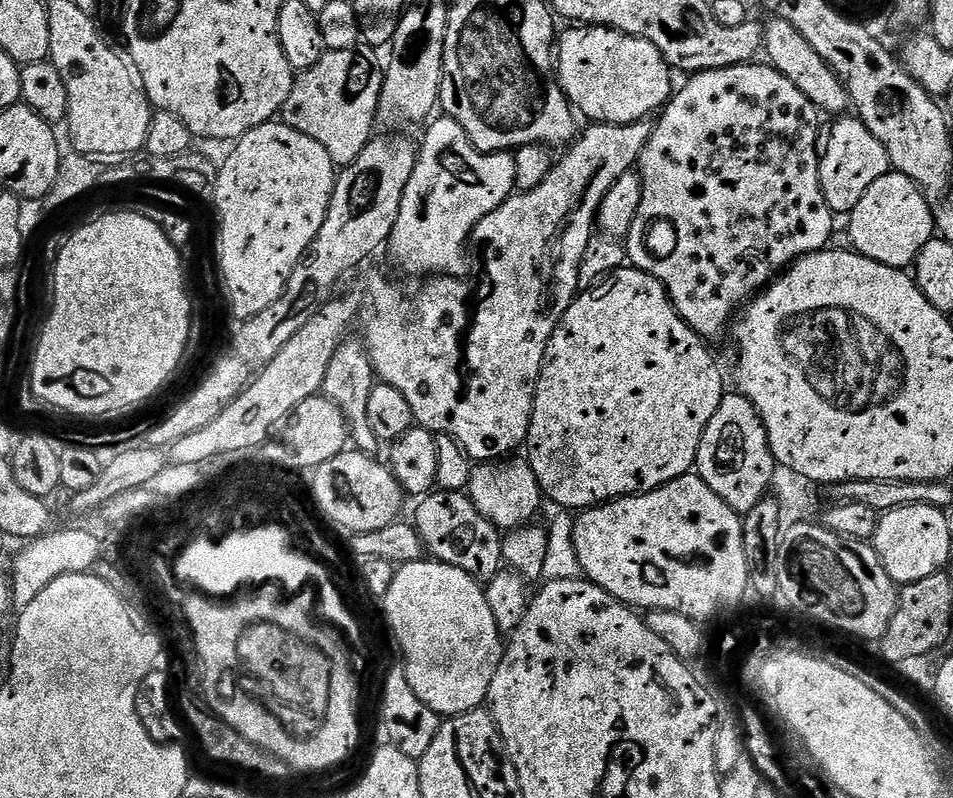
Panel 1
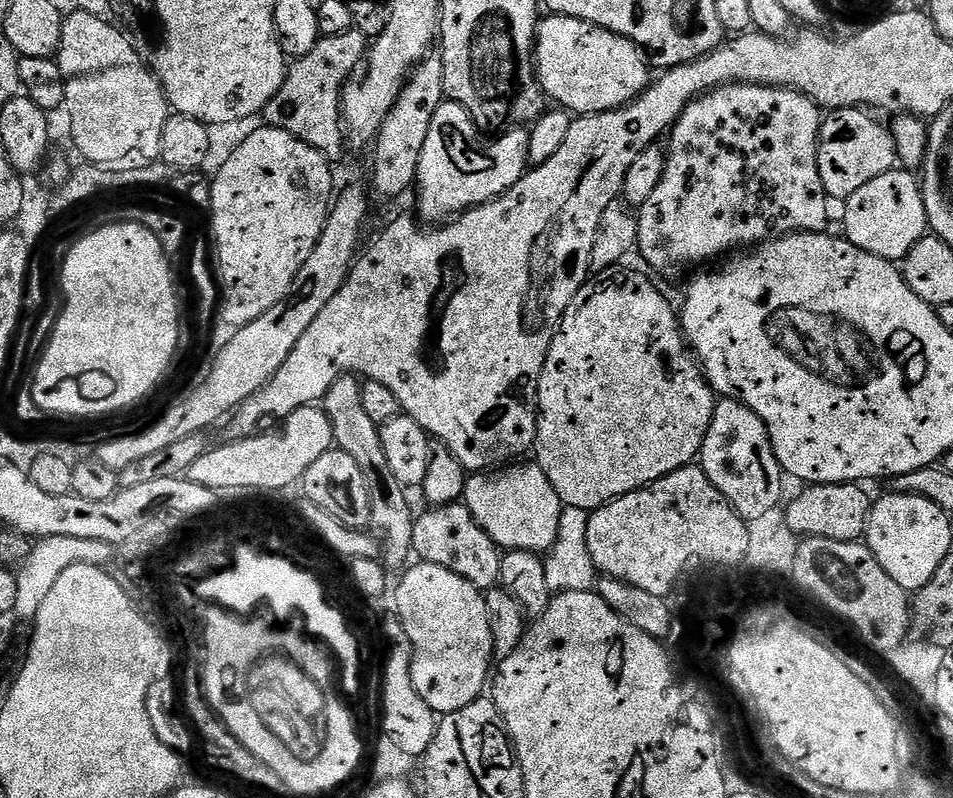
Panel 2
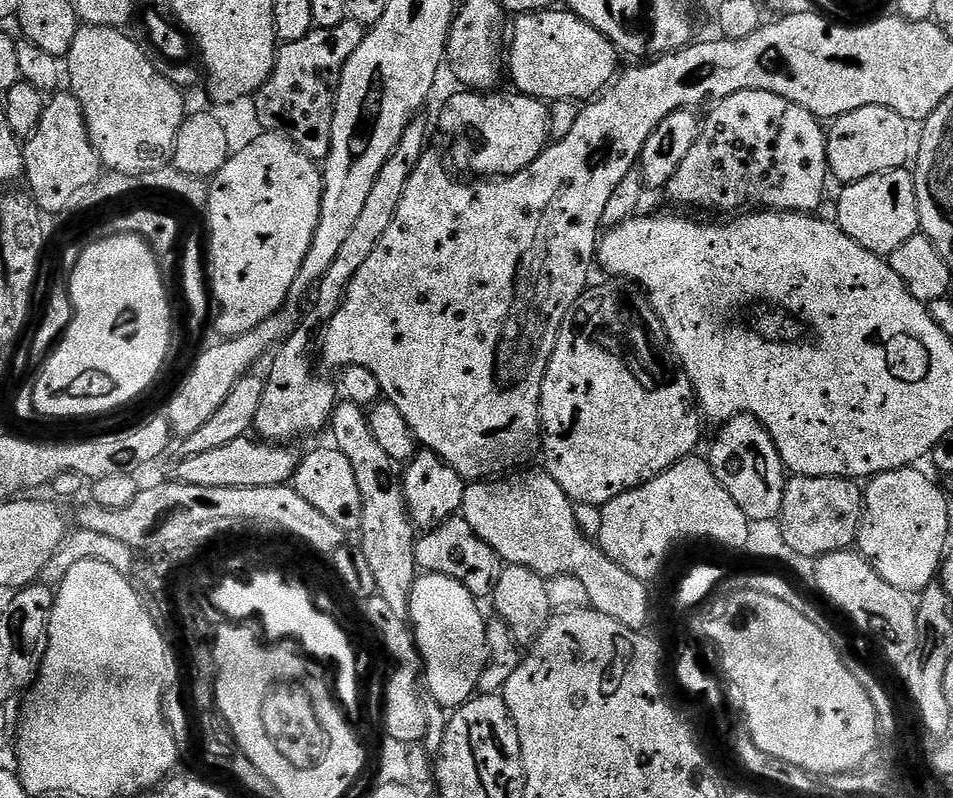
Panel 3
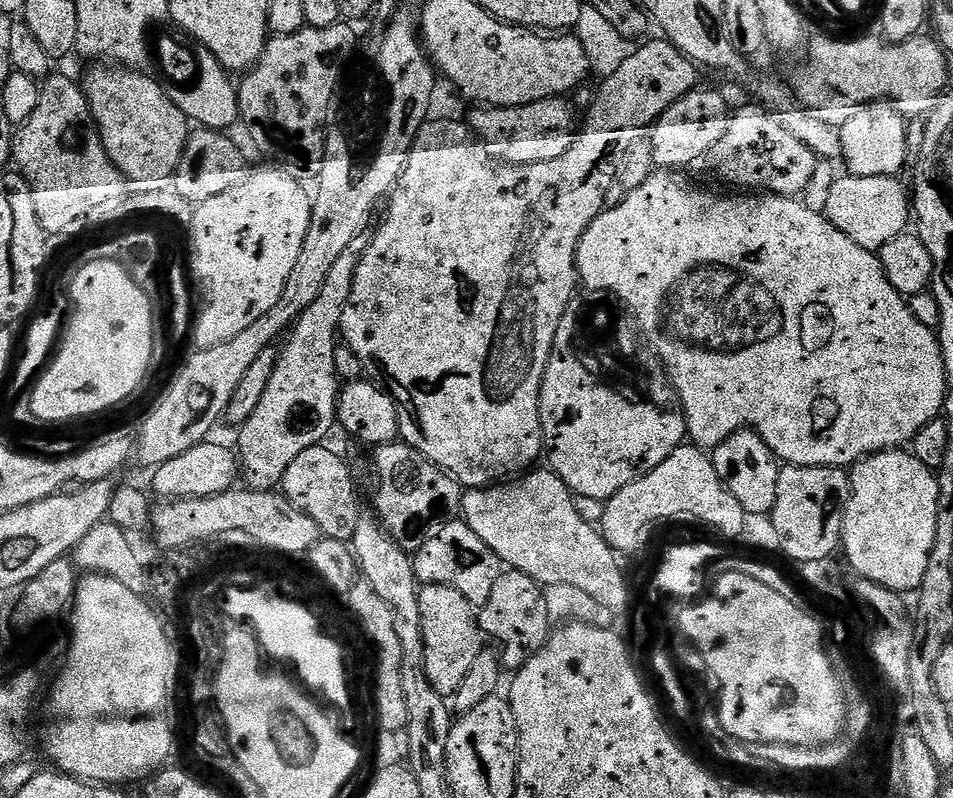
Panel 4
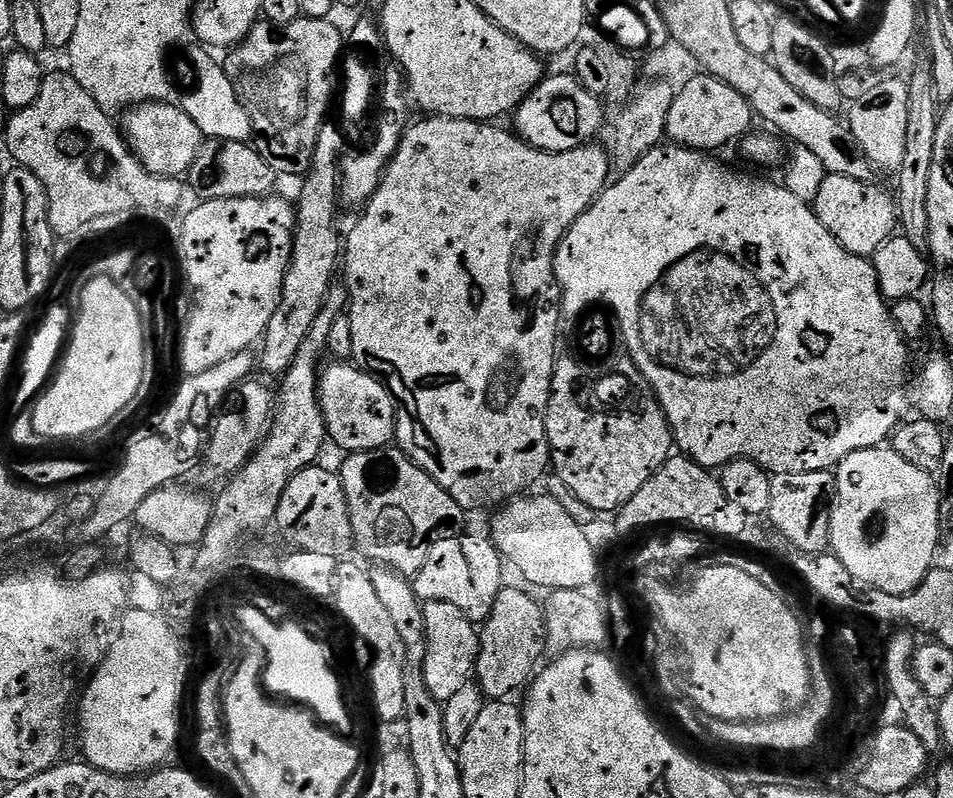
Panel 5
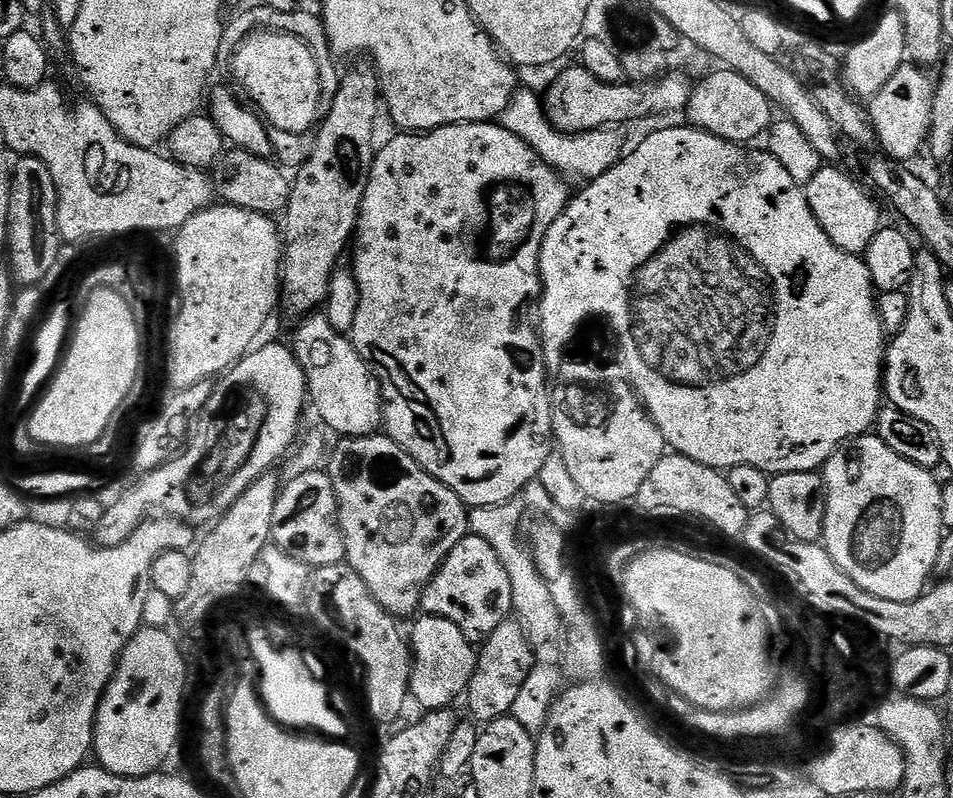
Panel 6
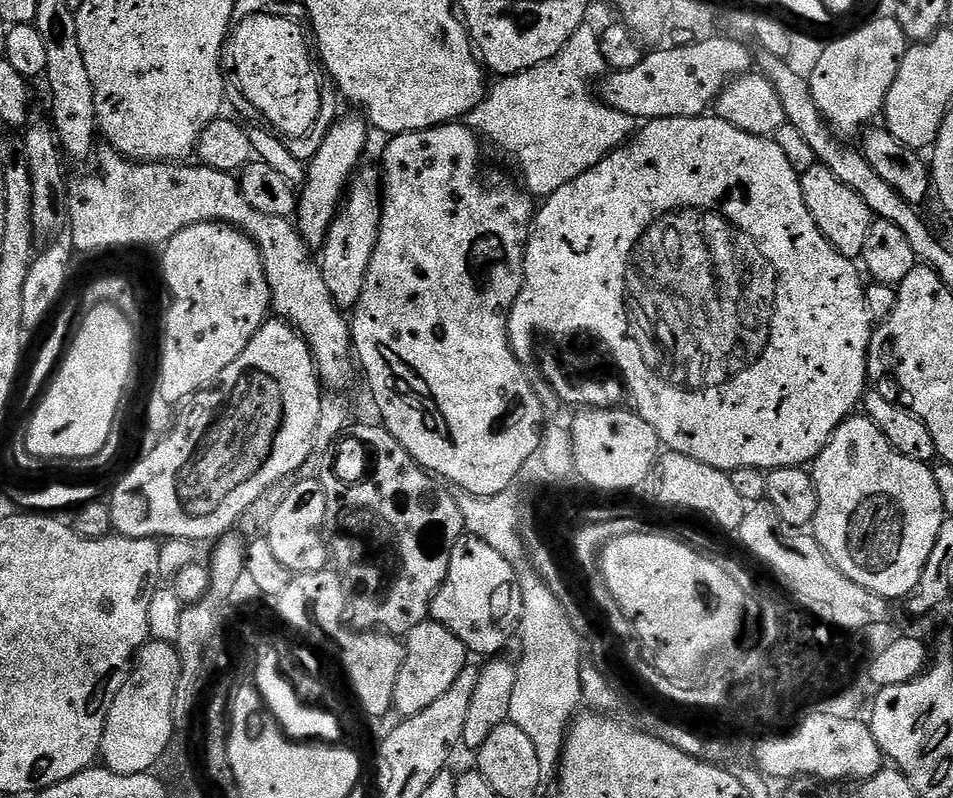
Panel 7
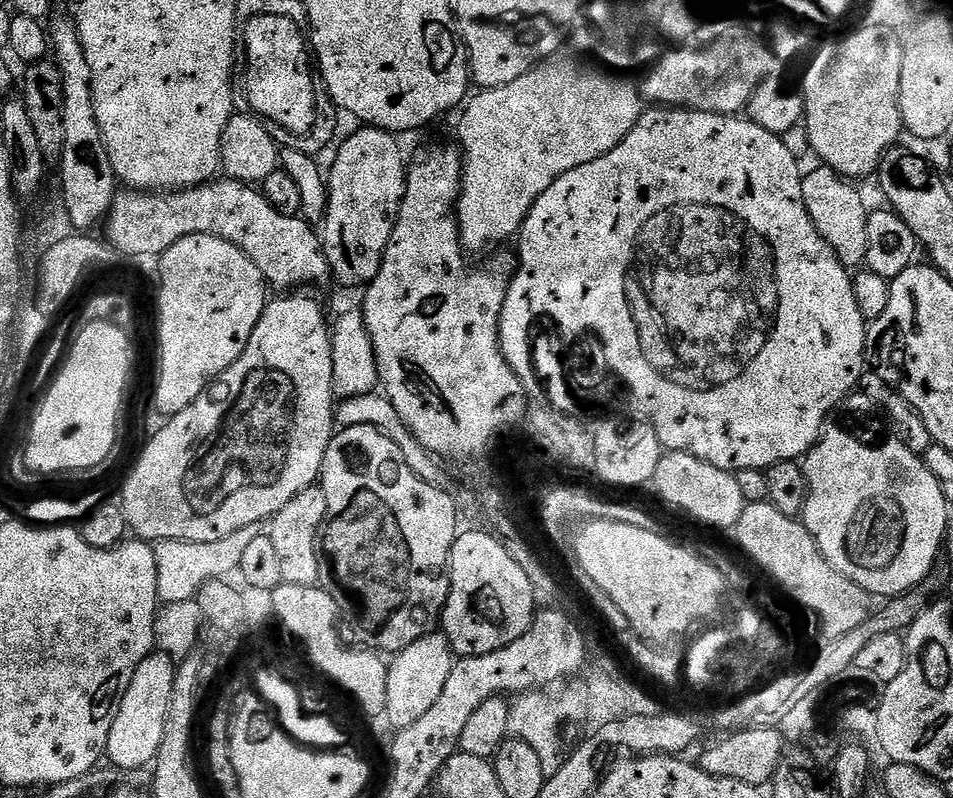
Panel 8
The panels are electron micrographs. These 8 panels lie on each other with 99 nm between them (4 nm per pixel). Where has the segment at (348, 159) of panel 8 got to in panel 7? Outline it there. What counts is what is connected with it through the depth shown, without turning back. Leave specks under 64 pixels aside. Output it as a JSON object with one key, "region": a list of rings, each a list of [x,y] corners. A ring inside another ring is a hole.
{"region":[[[361,167],[348,186],[340,212],[330,226],[328,237],[324,240],[324,247],[318,256],[322,278],[326,278],[326,287],[329,288],[330,294],[334,294],[334,302],[341,310],[355,308],[358,298],[362,298],[366,270],[370,270],[370,258],[378,242],[381,203],[381,169]]]}

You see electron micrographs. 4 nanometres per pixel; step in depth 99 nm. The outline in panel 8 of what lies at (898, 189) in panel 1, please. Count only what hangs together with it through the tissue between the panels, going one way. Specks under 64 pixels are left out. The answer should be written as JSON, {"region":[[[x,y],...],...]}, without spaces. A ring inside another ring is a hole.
{"region":[[[816,166],[812,173],[804,176],[802,182],[802,198],[818,234],[834,249],[840,263],[849,270],[859,269],[866,261],[866,226],[870,215],[870,208],[864,205],[856,188],[859,187],[839,176],[834,169],[823,166]]]}

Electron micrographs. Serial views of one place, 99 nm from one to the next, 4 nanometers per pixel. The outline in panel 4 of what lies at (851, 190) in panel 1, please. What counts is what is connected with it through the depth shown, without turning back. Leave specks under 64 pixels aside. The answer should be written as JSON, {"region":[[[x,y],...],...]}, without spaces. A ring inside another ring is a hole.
{"region":[[[873,100],[867,106],[861,106],[851,113],[852,116],[845,124],[839,125],[840,137],[842,138],[843,163],[848,163],[847,171],[853,176],[894,176],[899,177],[904,163],[910,160],[908,151],[908,126],[906,116],[895,103],[887,100]]]}

